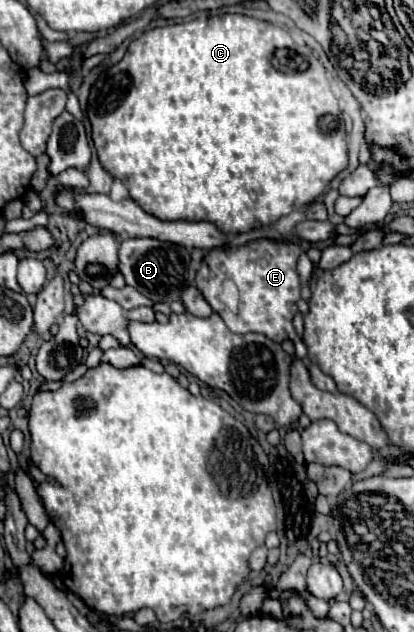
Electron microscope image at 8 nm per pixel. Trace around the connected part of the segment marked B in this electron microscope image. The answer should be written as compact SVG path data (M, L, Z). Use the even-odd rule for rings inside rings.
M125 239L119 249L119 271L125 283L141 291L155 303L171 303L181 299L181 293L195 281L191 255L185 247L163 243L159 239Z

